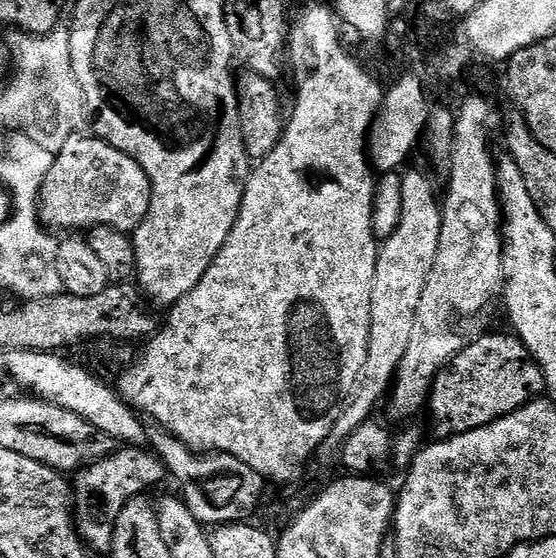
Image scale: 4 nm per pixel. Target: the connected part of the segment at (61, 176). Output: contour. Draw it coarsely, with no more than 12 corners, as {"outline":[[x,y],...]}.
{"outline":[[76,132],[38,198],[51,231],[132,232],[150,181],[124,152]]}

